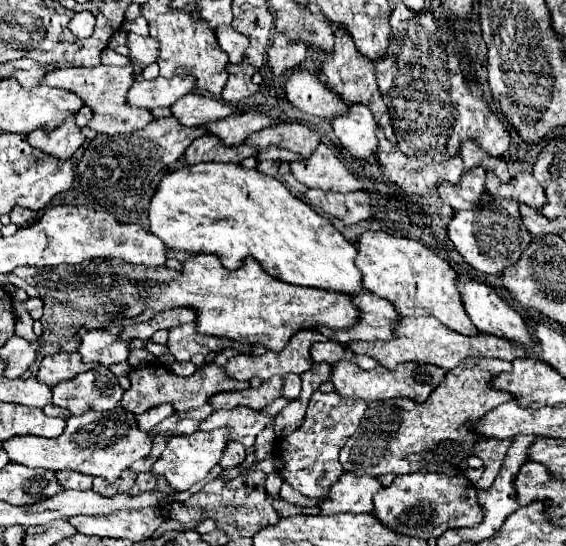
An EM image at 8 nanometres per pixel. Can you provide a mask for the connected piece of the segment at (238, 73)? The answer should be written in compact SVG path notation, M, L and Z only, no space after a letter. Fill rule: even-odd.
M245 58L241 64L227 64L227 74L229 74L229 80L221 94L223 102L237 104L239 100L243 100L259 90L255 84L251 84L251 76L255 74L255 68L249 66Z

